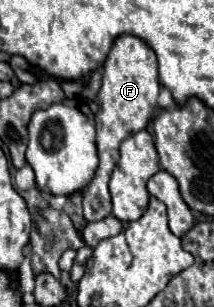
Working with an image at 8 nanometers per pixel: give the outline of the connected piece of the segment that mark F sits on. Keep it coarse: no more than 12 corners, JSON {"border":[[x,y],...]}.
{"border":[[118,35],[98,91],[100,165],[86,221],[112,213],[120,143],[148,125],[160,81],[154,49]]}

